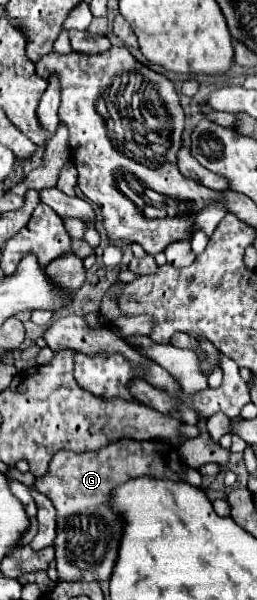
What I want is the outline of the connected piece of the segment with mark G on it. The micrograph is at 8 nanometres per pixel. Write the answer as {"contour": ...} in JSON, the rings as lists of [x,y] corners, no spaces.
{"contour":[[[123,438],[119,442],[111,442],[109,446],[103,446],[93,452],[69,452],[69,450],[59,450],[51,462],[49,470],[45,476],[35,478],[33,490],[41,492],[47,496],[55,510],[57,510],[57,538],[55,538],[55,562],[57,562],[57,572],[61,582],[105,582],[113,574],[113,566],[117,560],[117,550],[119,542],[123,536],[123,518],[117,514],[117,510],[111,506],[111,494],[115,492],[117,486],[127,482],[129,478],[139,478],[139,476],[153,476],[153,478],[167,478],[167,480],[185,480],[185,462],[181,460],[177,448],[171,442],[161,442],[161,440],[129,440]]]}

